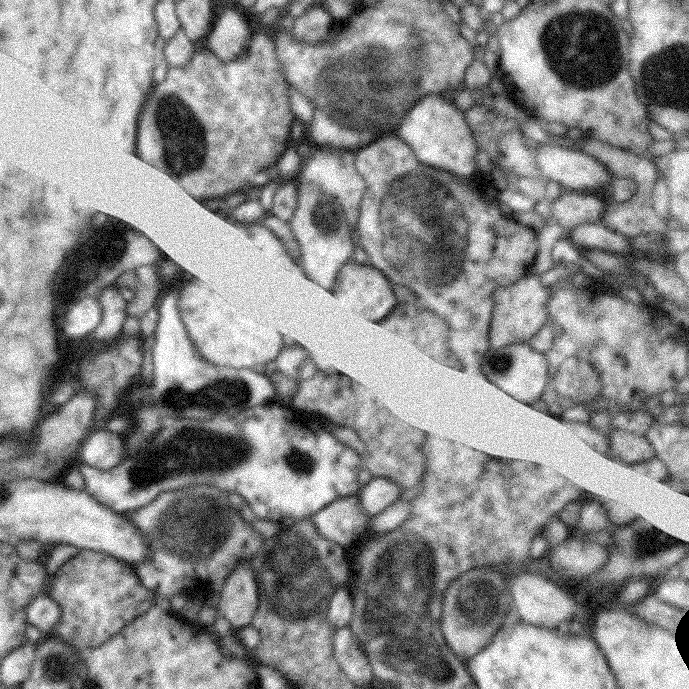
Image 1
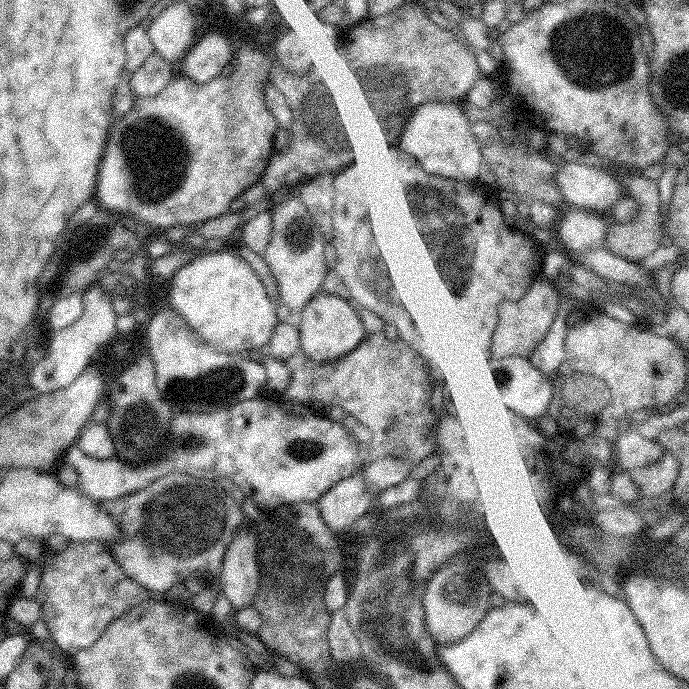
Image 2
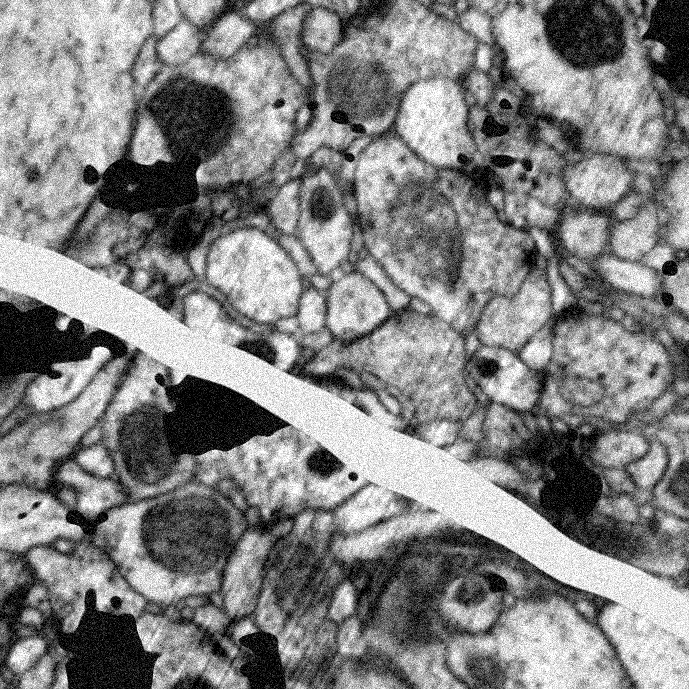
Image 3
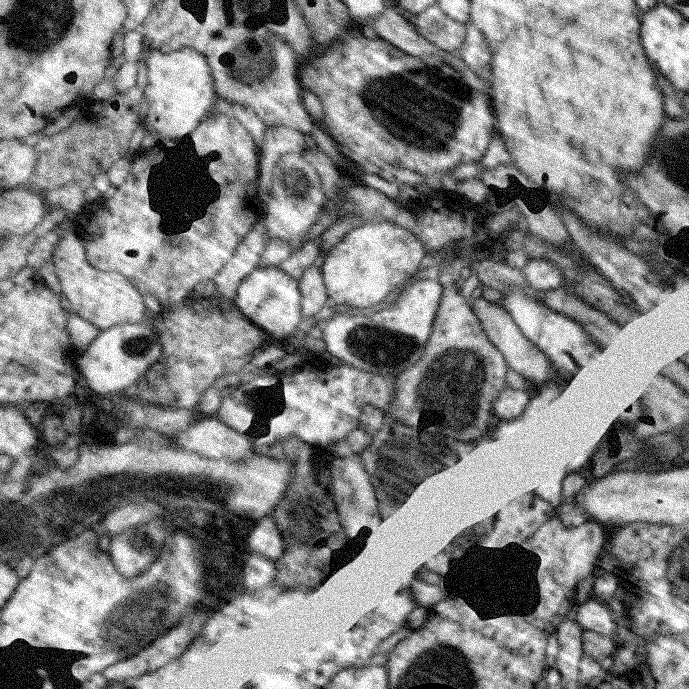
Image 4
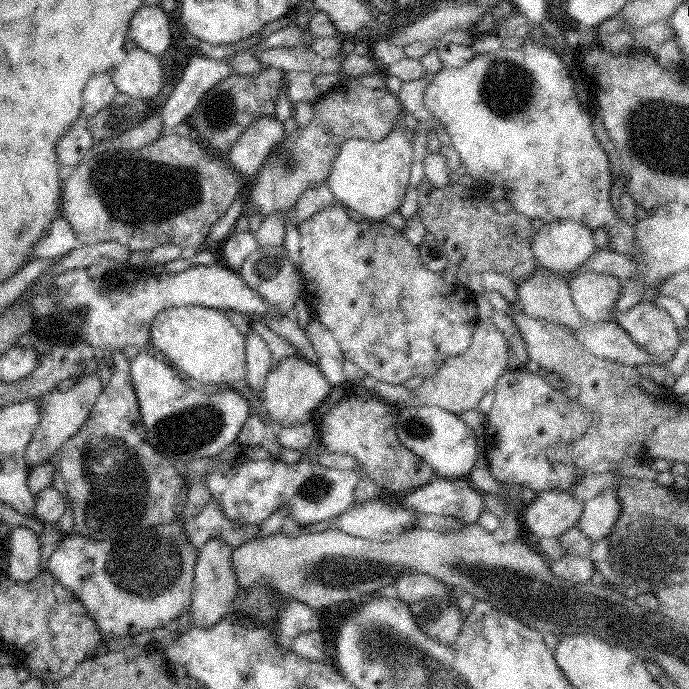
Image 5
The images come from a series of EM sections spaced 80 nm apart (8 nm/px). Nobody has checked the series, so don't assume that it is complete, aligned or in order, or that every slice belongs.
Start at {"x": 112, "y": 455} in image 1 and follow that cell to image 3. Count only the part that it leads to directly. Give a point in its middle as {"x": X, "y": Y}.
{"x": 95, "y": 461}

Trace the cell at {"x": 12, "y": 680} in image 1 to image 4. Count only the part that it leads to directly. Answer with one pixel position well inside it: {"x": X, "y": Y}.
{"x": 591, "y": 615}

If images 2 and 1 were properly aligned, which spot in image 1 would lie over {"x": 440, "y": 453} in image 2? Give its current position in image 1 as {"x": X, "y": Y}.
{"x": 445, "y": 472}

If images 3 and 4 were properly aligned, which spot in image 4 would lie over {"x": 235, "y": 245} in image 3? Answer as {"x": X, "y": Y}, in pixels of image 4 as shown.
{"x": 393, "y": 237}

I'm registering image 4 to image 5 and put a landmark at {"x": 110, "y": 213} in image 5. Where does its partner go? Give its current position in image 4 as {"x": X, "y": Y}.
{"x": 450, "y": 127}

